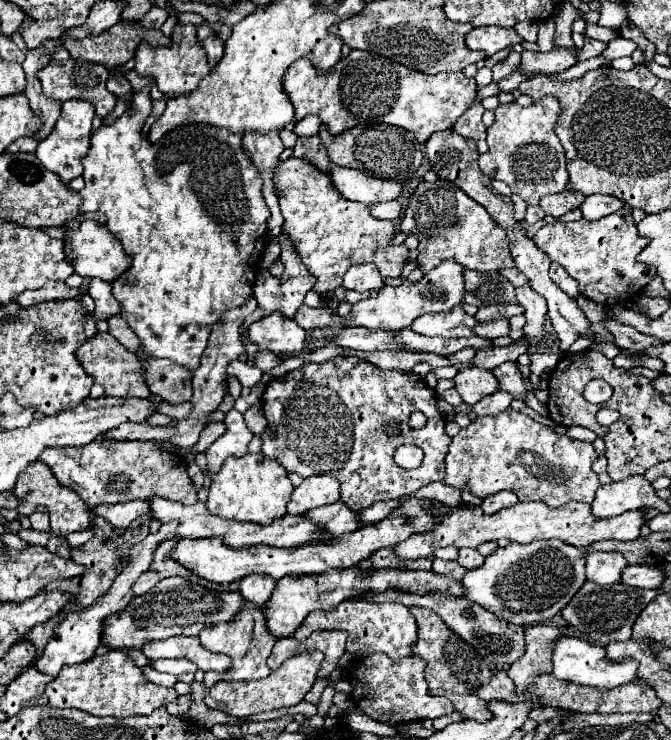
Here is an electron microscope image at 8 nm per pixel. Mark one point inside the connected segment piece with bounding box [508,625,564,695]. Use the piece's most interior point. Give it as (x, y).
(540, 639)

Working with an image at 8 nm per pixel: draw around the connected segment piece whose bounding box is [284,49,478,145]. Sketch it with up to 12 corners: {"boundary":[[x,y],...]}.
{"boundary":[[358,49],[328,71],[294,61],[296,119],[332,135],[366,121],[422,145],[478,93],[462,71],[424,75]]}

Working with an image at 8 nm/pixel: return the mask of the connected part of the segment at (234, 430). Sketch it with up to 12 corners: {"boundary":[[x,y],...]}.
{"boundary":[[236,409],[226,413],[226,433],[206,449],[210,475],[224,459],[242,457],[254,433]]}

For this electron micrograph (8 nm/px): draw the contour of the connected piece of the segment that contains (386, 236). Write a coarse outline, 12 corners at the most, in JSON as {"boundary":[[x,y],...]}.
{"boundary":[[306,159],[278,165],[282,229],[318,279],[372,261],[400,277],[396,225],[344,199]]}

